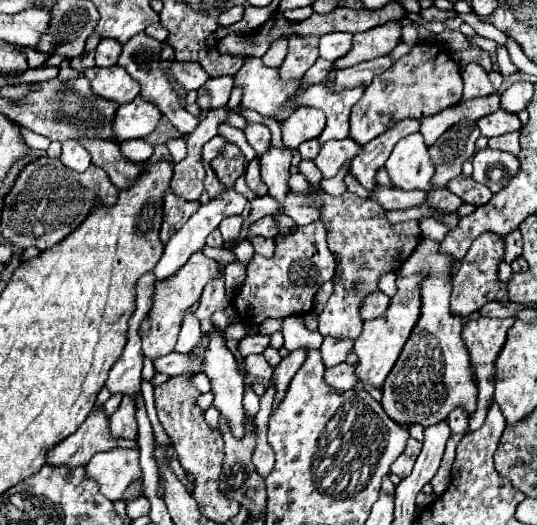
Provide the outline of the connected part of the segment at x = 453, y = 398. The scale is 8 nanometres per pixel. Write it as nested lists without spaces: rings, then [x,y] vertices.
[[[422,239],[410,259],[398,271],[398,277],[426,273],[420,283],[420,319],[410,333],[396,365],[392,367],[382,387],[382,407],[386,413],[402,425],[420,423],[422,427],[434,425],[448,417],[456,407],[464,407],[468,413],[476,409],[476,381],[470,367],[468,349],[460,337],[462,319],[450,315],[450,291],[452,291],[452,255],[438,251],[440,241]]]

